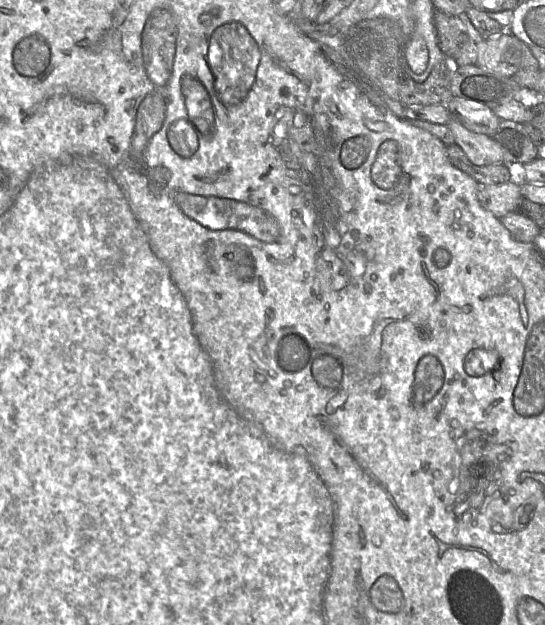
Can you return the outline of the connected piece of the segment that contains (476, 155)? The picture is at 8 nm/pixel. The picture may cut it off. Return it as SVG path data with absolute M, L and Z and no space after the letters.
M452 117L446 126L454 136L454 143L464 151L473 164L484 166L504 163L503 150L492 137L468 130L455 117Z

